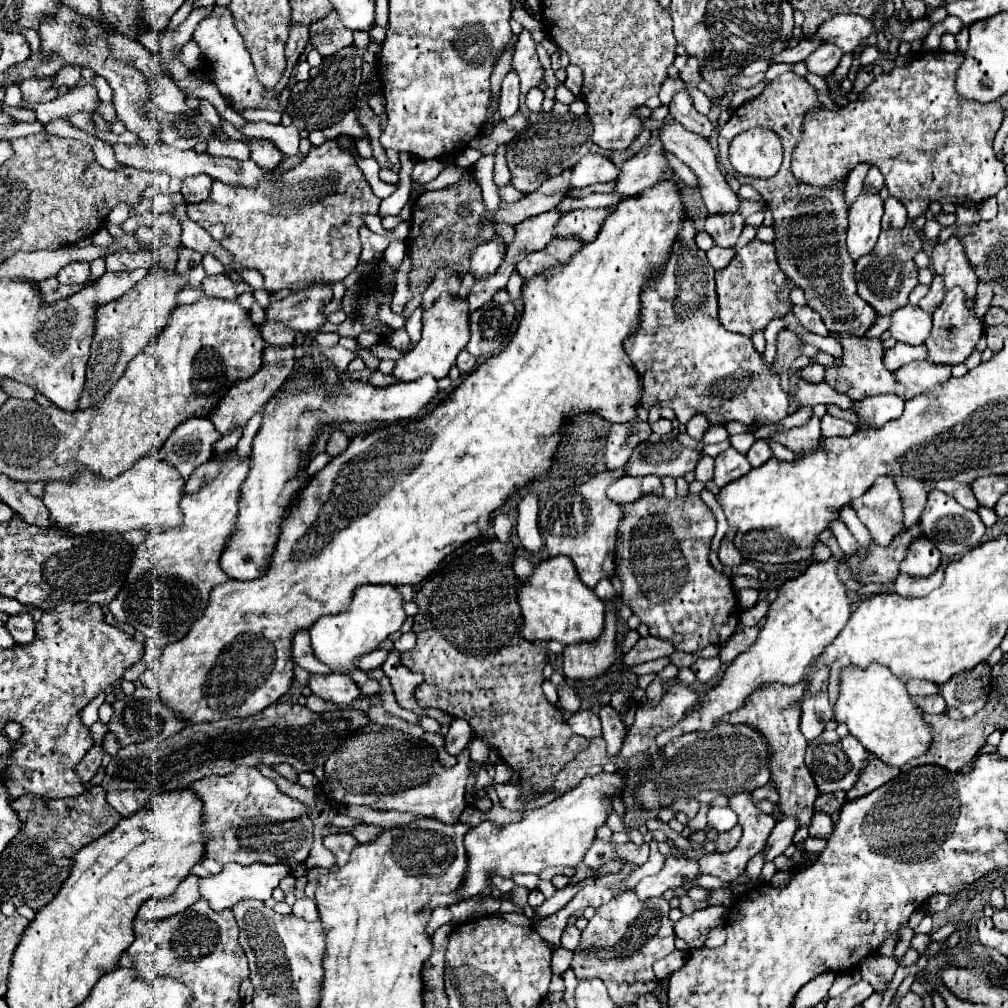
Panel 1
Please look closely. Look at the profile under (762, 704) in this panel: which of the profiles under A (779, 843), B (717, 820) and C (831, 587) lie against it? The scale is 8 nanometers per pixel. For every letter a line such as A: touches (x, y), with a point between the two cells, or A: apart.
A: touches (794, 816)
B: apart
C: touches (759, 686)

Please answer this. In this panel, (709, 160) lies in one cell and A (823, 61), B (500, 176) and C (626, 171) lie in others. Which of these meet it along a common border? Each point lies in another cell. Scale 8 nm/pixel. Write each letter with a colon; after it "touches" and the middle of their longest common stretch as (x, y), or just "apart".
A: apart
B: apart
C: touches (658, 137)

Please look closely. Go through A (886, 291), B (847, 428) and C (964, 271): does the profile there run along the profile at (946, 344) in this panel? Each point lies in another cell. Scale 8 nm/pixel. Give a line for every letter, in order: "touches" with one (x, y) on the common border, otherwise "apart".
A: apart
B: apart
C: touches (963, 291)

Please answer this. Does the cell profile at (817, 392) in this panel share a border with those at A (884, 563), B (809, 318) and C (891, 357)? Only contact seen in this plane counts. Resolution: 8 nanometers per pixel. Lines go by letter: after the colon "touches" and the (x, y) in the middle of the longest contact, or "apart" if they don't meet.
A: apart
B: apart
C: apart

